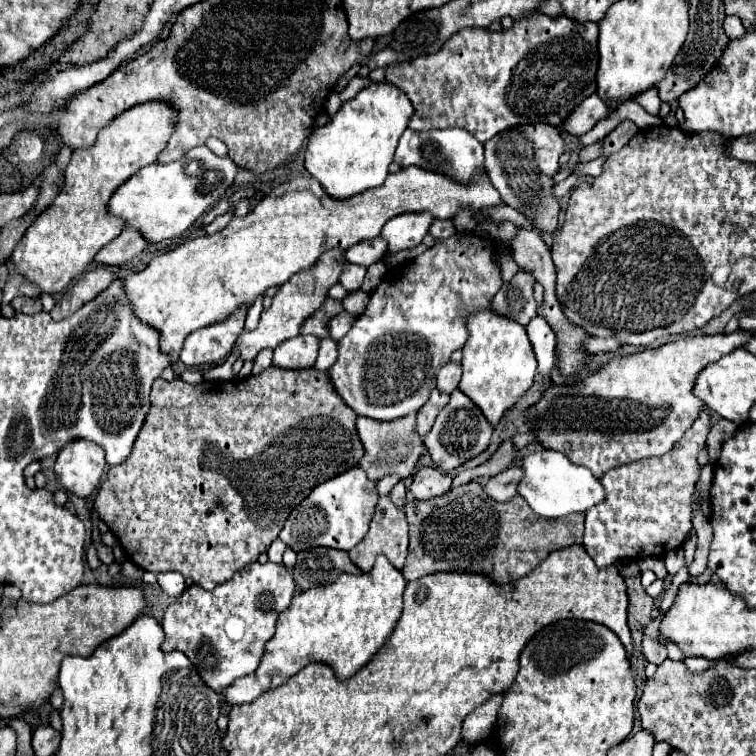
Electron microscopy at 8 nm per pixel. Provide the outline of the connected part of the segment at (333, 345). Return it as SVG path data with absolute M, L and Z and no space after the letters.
M331 337L321 339L321 345L319 345L319 357L317 357L315 369L327 371L335 361L337 361L337 341L331 339Z

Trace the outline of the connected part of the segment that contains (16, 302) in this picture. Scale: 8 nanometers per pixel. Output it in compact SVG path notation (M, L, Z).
M15 297L11 301L11 307L19 313L27 313L27 315L33 315L33 313L39 313L41 311L41 299L29 299L29 297Z

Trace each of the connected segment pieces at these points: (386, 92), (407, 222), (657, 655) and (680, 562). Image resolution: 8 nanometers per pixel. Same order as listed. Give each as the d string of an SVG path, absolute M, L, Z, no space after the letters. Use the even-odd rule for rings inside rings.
M373 83L355 99L341 105L325 127L315 127L305 147L305 169L319 181L323 191L333 199L349 199L361 191L381 185L387 177L389 163L397 141L405 131L413 105L395 85Z
M427 211L405 213L405 215L397 215L391 221L387 221L381 231L381 237L385 237L389 243L387 253L395 255L403 249L417 247L423 241L423 237L427 235L431 223L433 223L433 215Z
M643 637L643 655L649 663L661 665L661 661L667 659L667 649L665 649L665 641L657 641L653 637Z
M679 547L679 549L669 551L669 553L665 555L665 569L669 571L669 575L677 575L681 567L685 567L685 553L683 553L683 549Z

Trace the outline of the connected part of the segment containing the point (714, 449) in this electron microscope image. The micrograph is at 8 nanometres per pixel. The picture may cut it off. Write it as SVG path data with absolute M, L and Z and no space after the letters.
M711 415L711 429L709 429L709 435L707 435L707 451L709 451L709 463L715 463L721 455L721 445L723 441L735 433L737 425L733 425L731 421L725 421L723 417L719 415Z

